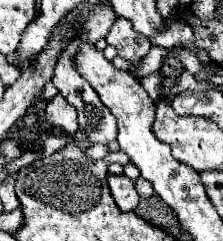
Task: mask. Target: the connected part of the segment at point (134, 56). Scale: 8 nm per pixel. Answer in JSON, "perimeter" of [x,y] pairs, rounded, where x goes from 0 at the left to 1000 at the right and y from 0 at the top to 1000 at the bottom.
{"perimeter":[[[529,71],[502,112],[484,120],[484,145],[466,154],[484,187],[529,203],[529,228],[583,261],[619,261],[664,212],[673,212],[673,162],[646,162],[646,145],[619,145],[592,120],[592,95],[556,71]]]}

